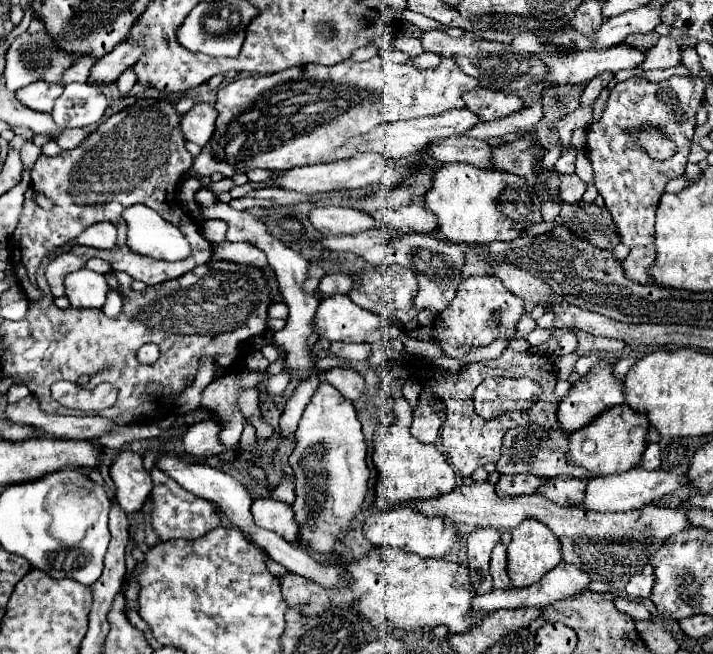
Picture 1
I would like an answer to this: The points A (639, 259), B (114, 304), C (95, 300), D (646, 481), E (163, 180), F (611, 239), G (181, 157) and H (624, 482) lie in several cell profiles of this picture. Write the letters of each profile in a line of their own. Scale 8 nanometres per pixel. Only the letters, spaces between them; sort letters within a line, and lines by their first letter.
A
B
C
D H
E G
F

